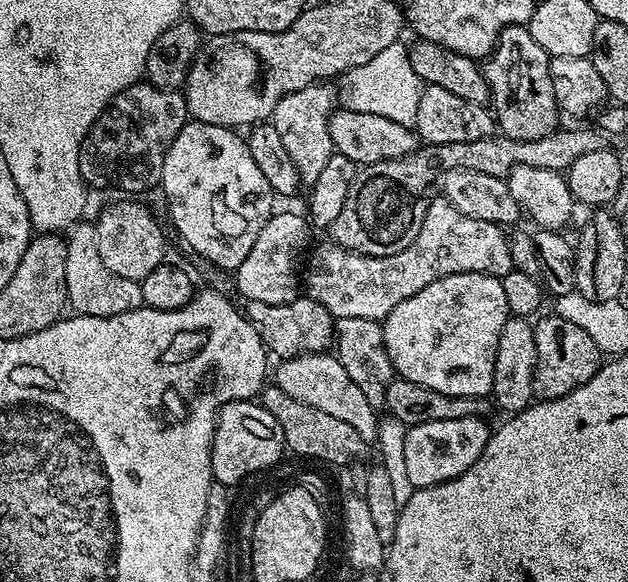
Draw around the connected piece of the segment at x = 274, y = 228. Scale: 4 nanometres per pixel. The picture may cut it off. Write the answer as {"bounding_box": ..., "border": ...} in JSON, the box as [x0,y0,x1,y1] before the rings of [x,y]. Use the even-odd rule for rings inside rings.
{"bounding_box":[233,212,311,305],"border":[[[281,212],[279,214],[274,213],[273,215],[270,215],[267,218],[267,222],[265,226],[261,228],[261,230],[258,232],[257,236],[254,238],[254,241],[252,242],[250,246],[250,250],[247,254],[243,255],[243,260],[240,264],[240,266],[237,269],[234,269],[233,276],[235,276],[235,284],[240,292],[241,295],[243,295],[243,298],[248,301],[257,301],[257,302],[265,302],[266,304],[277,304],[277,305],[283,305],[288,304],[289,301],[293,301],[298,297],[299,290],[297,290],[297,286],[301,284],[301,276],[299,273],[299,276],[297,274],[297,268],[301,266],[301,260],[299,264],[299,258],[301,254],[304,252],[306,246],[307,246],[307,240],[309,238],[309,230],[311,231],[310,223],[308,222],[308,219],[302,214],[295,214],[293,212]]]}

